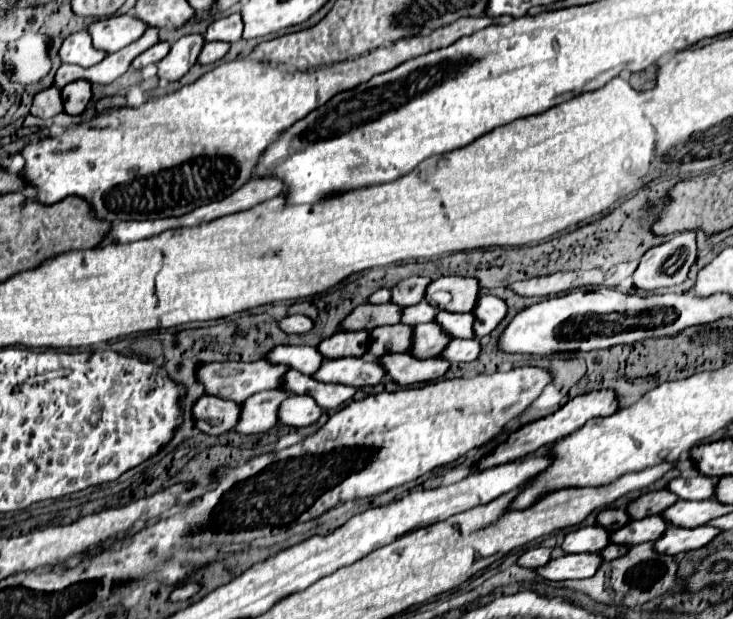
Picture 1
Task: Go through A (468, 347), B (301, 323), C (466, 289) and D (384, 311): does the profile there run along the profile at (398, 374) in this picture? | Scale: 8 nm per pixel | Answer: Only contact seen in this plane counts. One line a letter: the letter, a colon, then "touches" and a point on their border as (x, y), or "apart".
A: touches (445, 359)
B: apart
C: apart
D: apart

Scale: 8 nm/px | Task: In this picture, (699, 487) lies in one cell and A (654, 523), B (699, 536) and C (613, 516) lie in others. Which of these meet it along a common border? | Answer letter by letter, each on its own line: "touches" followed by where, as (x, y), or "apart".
A: apart
B: apart
C: apart

